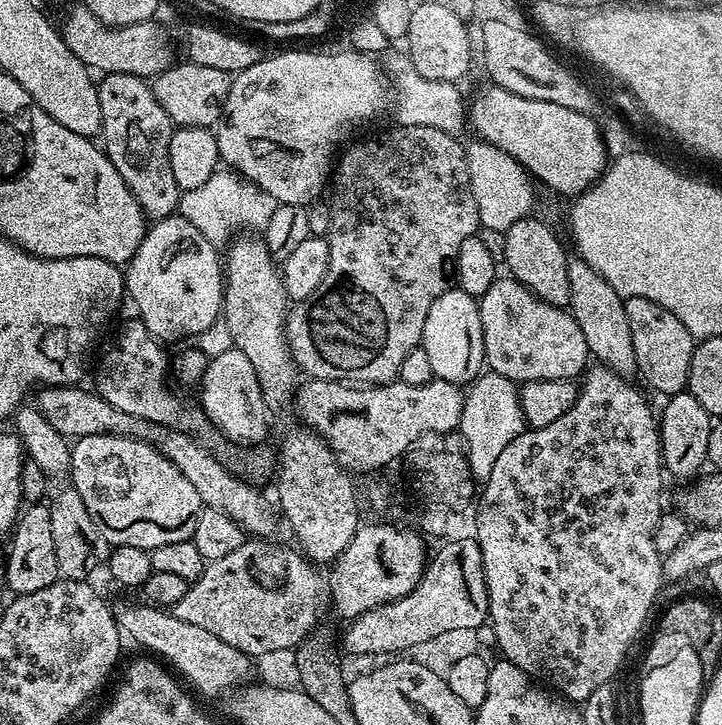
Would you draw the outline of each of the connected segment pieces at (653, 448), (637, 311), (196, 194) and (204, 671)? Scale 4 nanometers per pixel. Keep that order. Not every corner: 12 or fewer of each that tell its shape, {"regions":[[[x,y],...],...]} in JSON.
{"regions":[[[608,367],[479,489],[499,655],[569,702],[666,580],[658,418]],[[624,301],[639,378],[685,391],[697,341],[658,302]],[[228,170],[181,193],[179,215],[221,244],[278,202]],[[157,606],[115,613],[202,695],[253,679],[242,650]]]}

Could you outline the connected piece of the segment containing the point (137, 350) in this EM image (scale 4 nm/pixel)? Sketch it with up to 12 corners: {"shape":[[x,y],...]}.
{"shape":[[128,320],[95,365],[110,406],[191,433],[204,409],[168,389],[170,356]]}

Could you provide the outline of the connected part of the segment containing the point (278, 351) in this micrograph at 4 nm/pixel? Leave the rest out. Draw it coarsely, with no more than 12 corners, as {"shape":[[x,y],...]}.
{"shape":[[263,239],[226,254],[222,323],[250,358],[269,413],[302,373],[284,336],[290,301]]}

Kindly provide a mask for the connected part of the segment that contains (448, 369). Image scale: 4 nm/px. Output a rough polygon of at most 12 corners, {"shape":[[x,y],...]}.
{"shape":[[450,286],[422,347],[433,377],[467,386],[485,367],[477,297]]}

